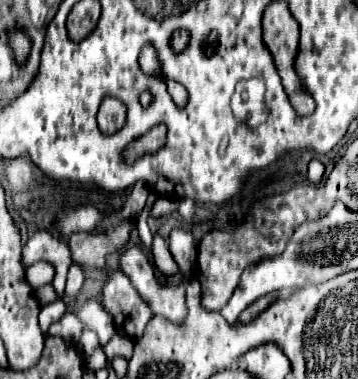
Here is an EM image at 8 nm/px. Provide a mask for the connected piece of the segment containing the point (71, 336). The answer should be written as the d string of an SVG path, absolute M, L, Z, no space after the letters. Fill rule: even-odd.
M65 314L65 316L61 316L61 320L57 320L49 326L47 334L59 336L59 332L61 332L61 338L65 338L69 342L77 342L81 336L81 324L73 314Z

